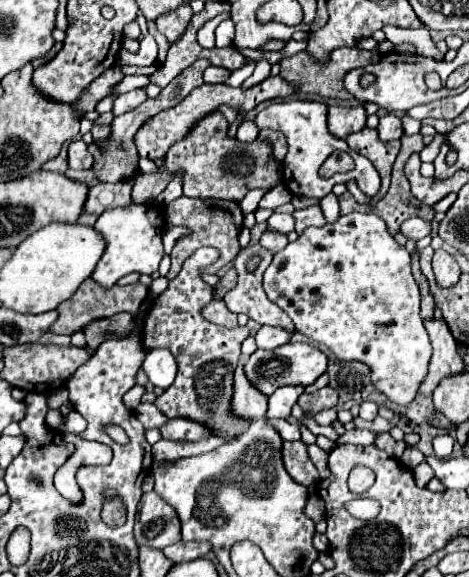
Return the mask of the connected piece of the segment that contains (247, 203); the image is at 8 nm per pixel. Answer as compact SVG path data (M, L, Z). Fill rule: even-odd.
M251 190L241 202L239 202L239 206L241 206L241 210L245 212L245 214L249 214L249 212L255 212L257 210L257 204L259 204L259 200L263 198L263 190Z

